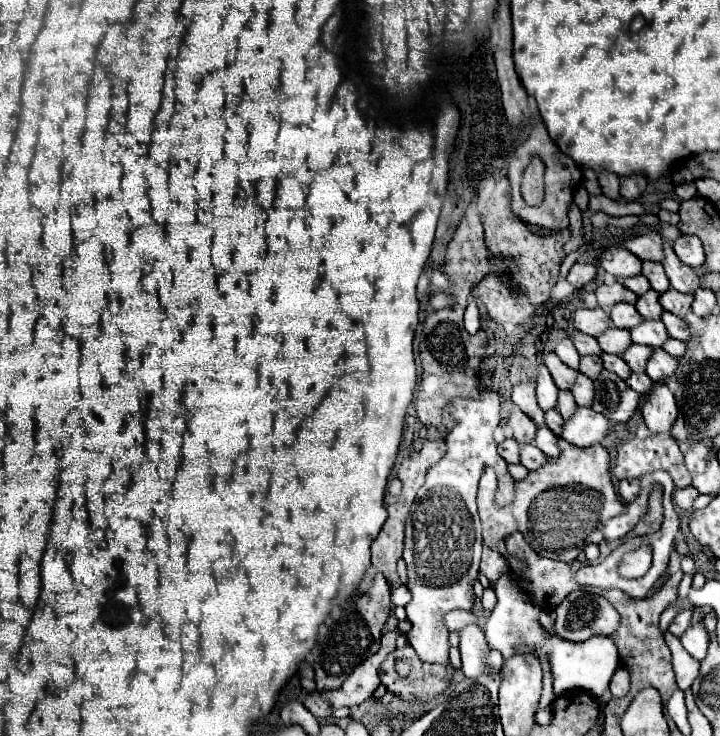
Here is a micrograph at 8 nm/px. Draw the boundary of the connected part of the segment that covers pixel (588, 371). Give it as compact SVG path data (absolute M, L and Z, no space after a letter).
M581 356L581 364L579 364L579 372L583 372L589 378L597 378L599 372L603 370L603 364L599 360L599 356Z

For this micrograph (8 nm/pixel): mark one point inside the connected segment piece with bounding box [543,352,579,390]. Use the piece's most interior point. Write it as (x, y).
(564, 377)

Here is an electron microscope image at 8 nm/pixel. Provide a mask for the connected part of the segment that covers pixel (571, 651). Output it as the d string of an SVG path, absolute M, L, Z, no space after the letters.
M509 574L501 576L495 582L493 590L497 594L497 606L483 626L485 640L491 650L499 650L503 654L503 658L511 658L513 654L519 654L519 652L545 654L551 664L553 688L555 688L557 696L567 690L573 690L573 688L579 688L579 690L583 688L583 690L591 692L593 696L601 696L607 690L609 680L611 680L615 668L619 666L619 654L609 636L593 636L593 638L589 638L585 642L577 642L577 644L561 640L555 634L547 634L541 628L541 624L537 620L537 616L541 612L539 606L531 604L529 596L519 590L513 576L509 576Z

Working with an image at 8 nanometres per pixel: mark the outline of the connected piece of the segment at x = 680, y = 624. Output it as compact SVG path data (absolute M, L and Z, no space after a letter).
M691 608L681 610L681 612L675 616L675 620L671 622L669 632L671 632L673 636L677 636L677 638L679 638L679 636L689 628L689 624L691 624L691 616L693 616L693 610L691 610Z

